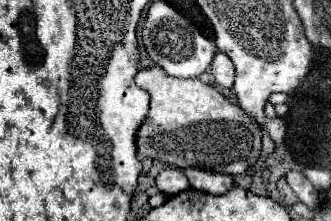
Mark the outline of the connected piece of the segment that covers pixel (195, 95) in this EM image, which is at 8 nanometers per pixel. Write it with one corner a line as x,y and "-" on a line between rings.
159,66
141,68
135,76
135,82
139,88
147,90
151,96
149,114
141,122
141,126
137,130
137,138
135,138
137,154
141,158
159,160
159,162
165,162
175,168
195,166
201,170
211,170
211,172
221,172
221,174
231,174
231,176
243,174
255,166
255,162
261,154
261,128
237,104
229,102
215,86
205,84
199,78
193,78
193,80
171,78

